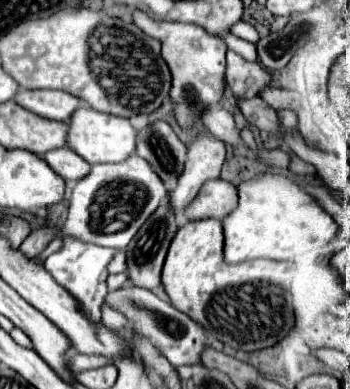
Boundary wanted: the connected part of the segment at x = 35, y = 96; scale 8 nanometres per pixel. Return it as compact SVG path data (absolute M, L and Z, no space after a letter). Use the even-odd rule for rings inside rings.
M20 90L16 104L50 120L68 120L68 116L82 106L82 100L62 90Z

